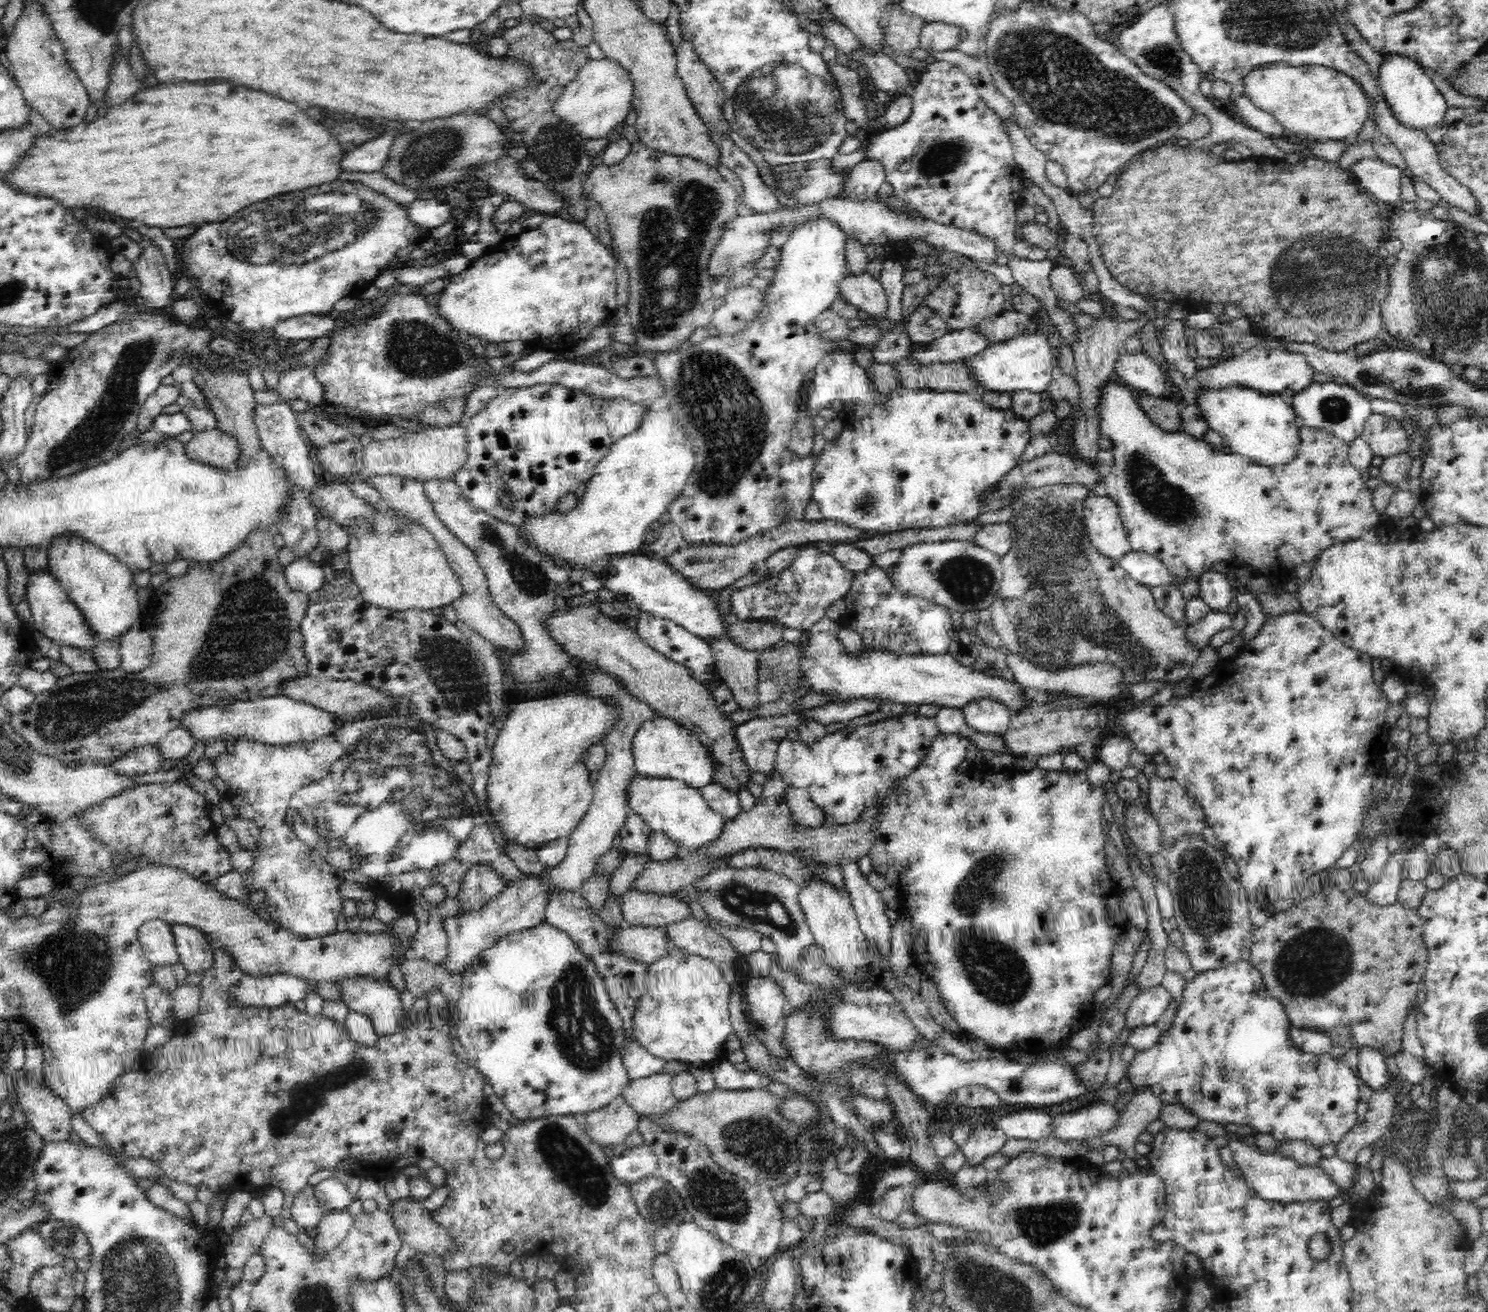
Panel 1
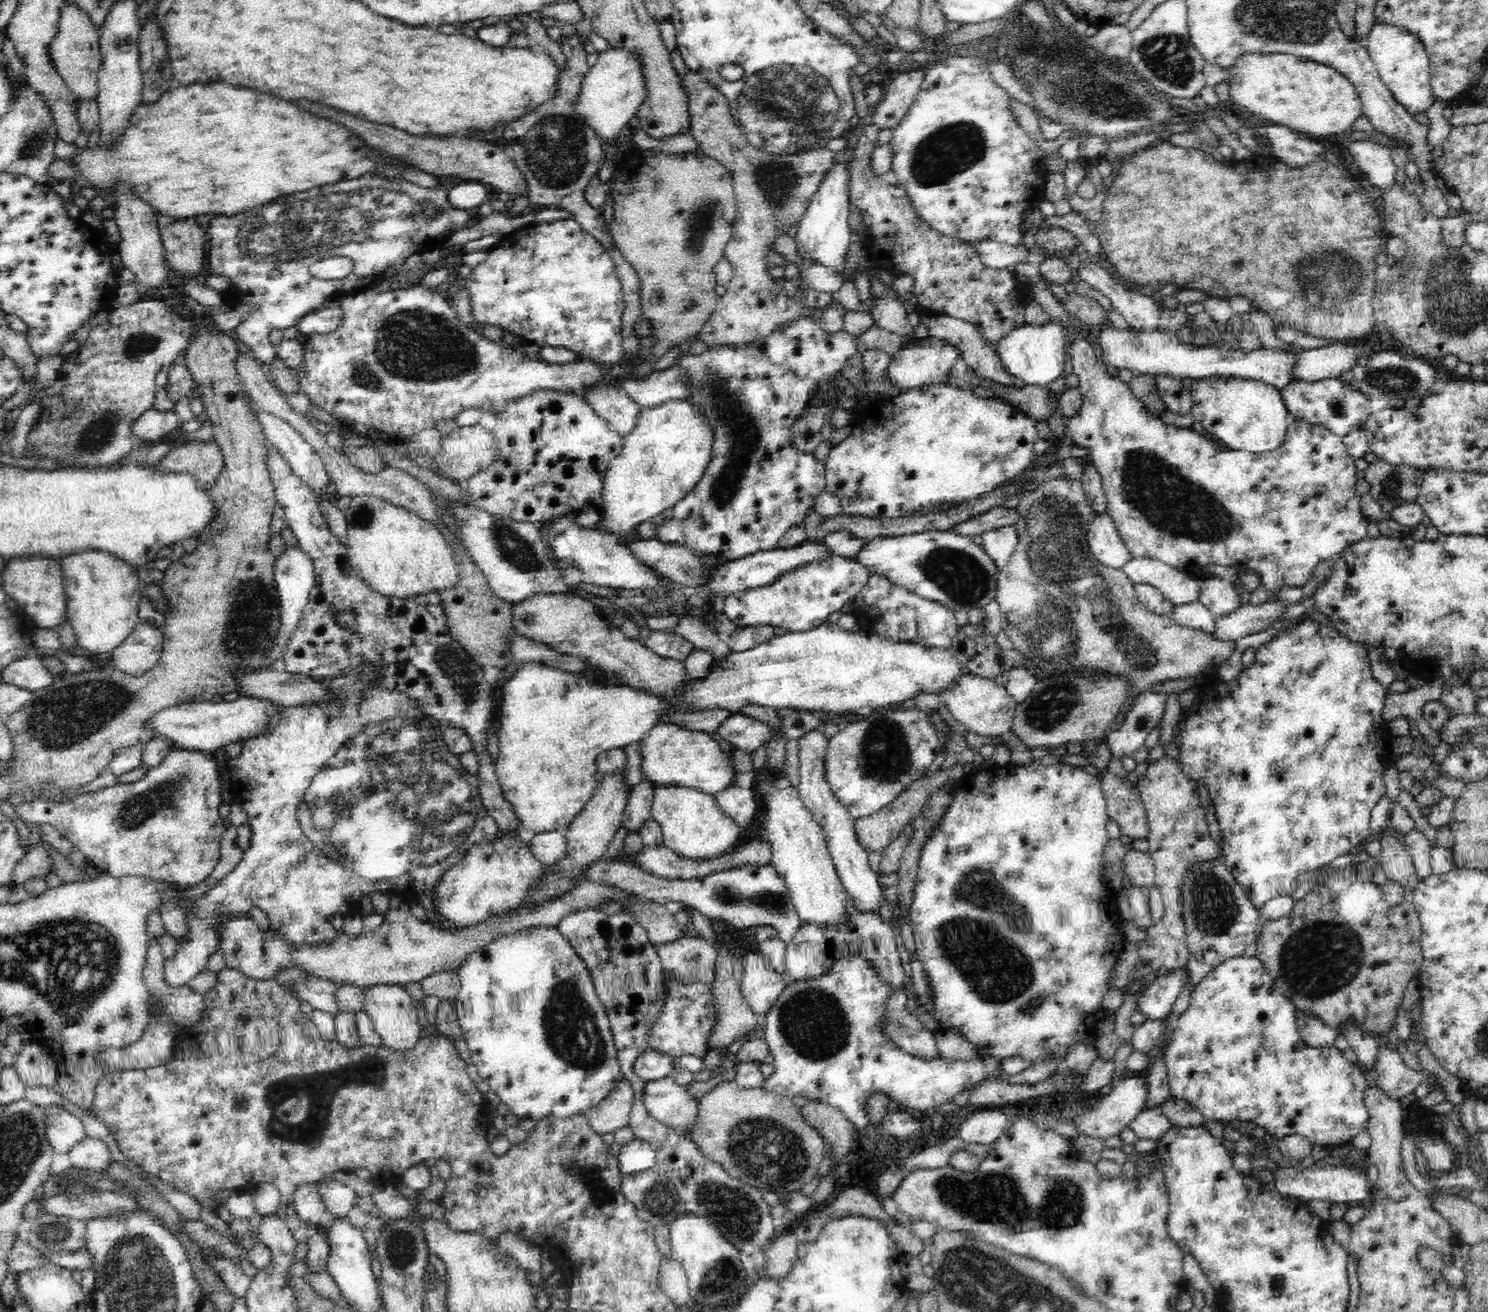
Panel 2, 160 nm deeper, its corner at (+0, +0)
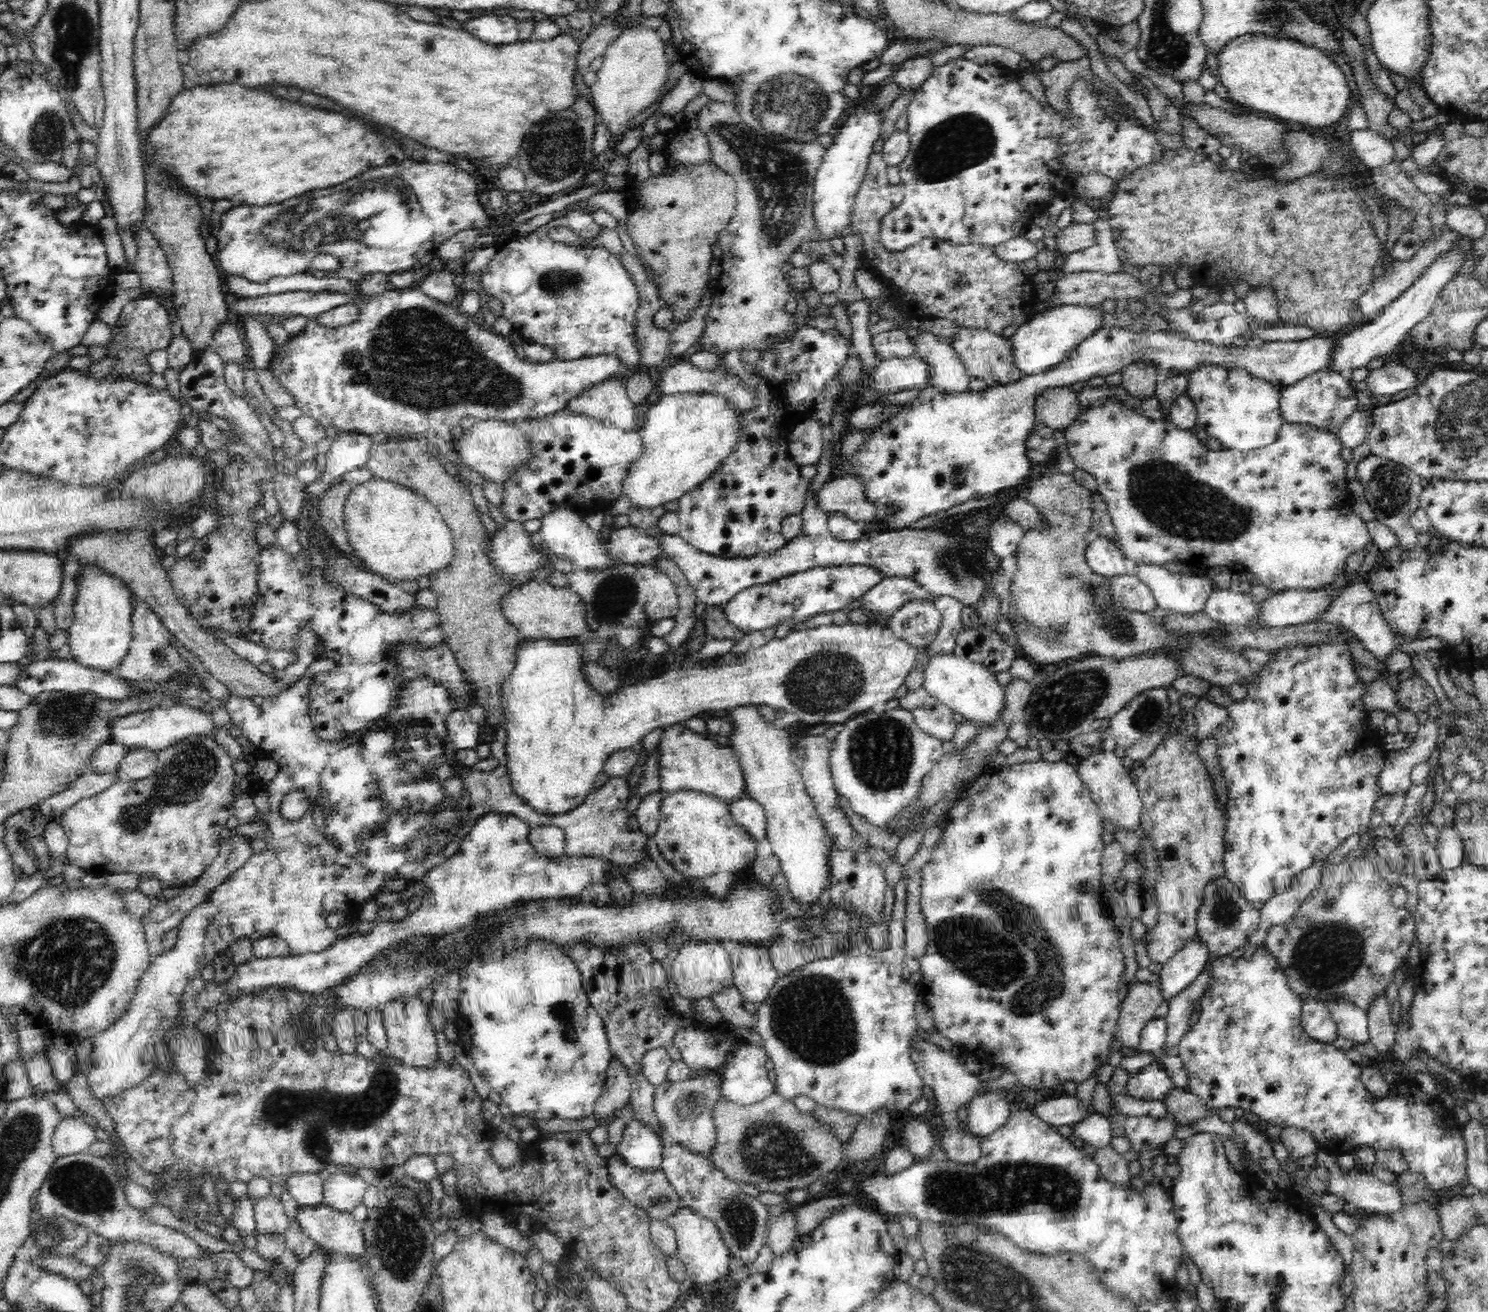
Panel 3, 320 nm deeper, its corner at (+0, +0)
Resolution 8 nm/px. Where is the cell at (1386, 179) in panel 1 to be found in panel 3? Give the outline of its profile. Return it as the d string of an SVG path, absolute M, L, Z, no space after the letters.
M1367 127L1364 130L1350 130L1352 150L1368 168L1382 166L1384 162L1396 162L1392 141L1386 140L1382 133Z

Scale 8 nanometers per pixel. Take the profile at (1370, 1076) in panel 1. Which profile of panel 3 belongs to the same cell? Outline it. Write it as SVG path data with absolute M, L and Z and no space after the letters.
M1328 1003L1330 1015L1337 1024L1338 1035L1354 1042L1355 1046L1369 1040L1367 1014L1348 1003Z

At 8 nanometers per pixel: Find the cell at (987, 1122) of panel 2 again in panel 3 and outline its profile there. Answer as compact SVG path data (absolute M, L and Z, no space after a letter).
M1001 1089L975 1095L967 1106L964 1118L966 1129L981 1139L992 1134L1010 1118L1011 1101L1006 1097L1007 1092Z

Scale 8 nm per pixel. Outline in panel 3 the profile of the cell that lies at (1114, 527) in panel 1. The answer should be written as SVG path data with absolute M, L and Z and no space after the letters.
M1092 535L1085 547L1085 557L1087 560L1087 565L1096 573L1100 575L1105 575L1106 578L1113 578L1115 576L1124 576L1126 575L1126 556L1123 551L1116 545L1114 540L1110 540L1107 536L1098 536L1096 538Z

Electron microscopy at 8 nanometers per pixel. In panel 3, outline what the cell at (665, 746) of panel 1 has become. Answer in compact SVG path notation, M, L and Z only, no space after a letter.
M684 724L665 728L656 746L659 781L663 793L697 791L732 803L747 791L741 764L731 746L719 746L714 740L685 728Z

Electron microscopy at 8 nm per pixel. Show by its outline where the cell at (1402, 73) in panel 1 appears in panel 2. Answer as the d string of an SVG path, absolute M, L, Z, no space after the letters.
M1374 24L1367 34L1365 48L1376 64L1381 79L1386 83L1398 104L1408 113L1426 112L1437 99L1433 95L1430 84L1430 57L1420 45L1418 37L1403 28L1395 28L1388 24Z

